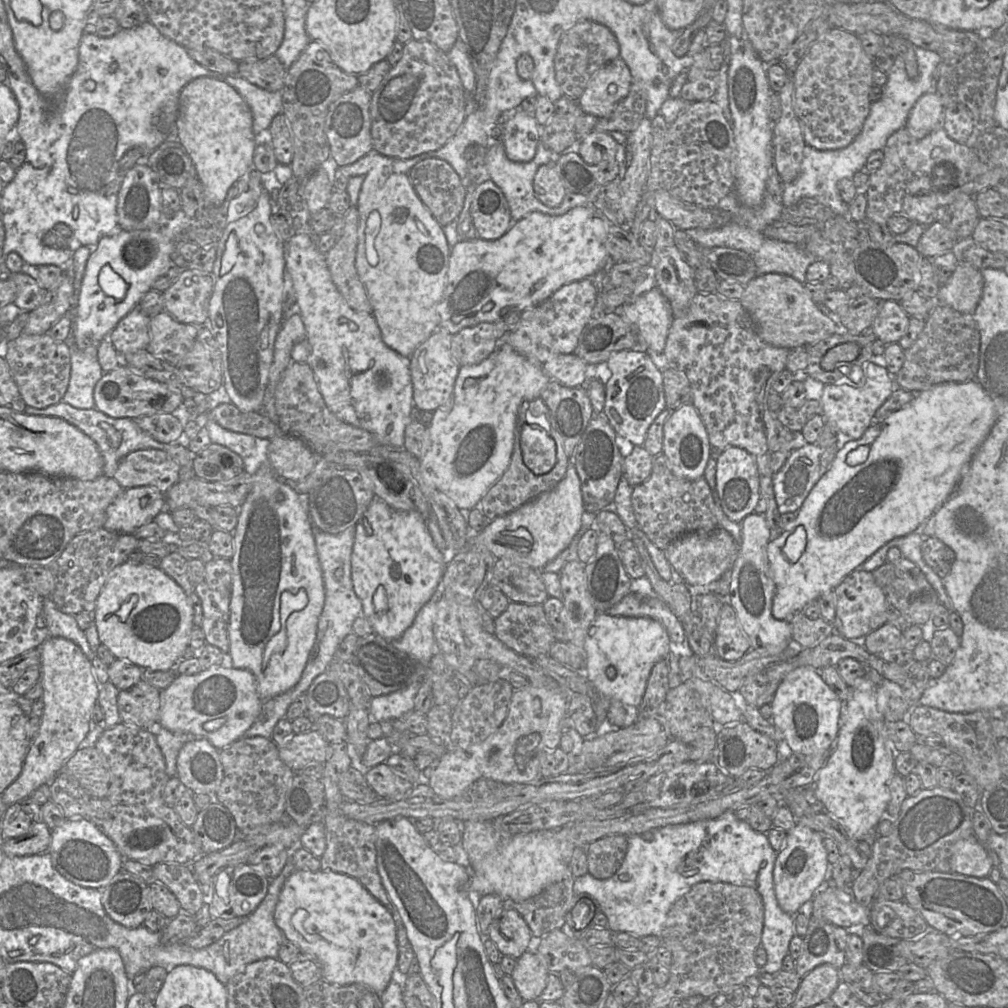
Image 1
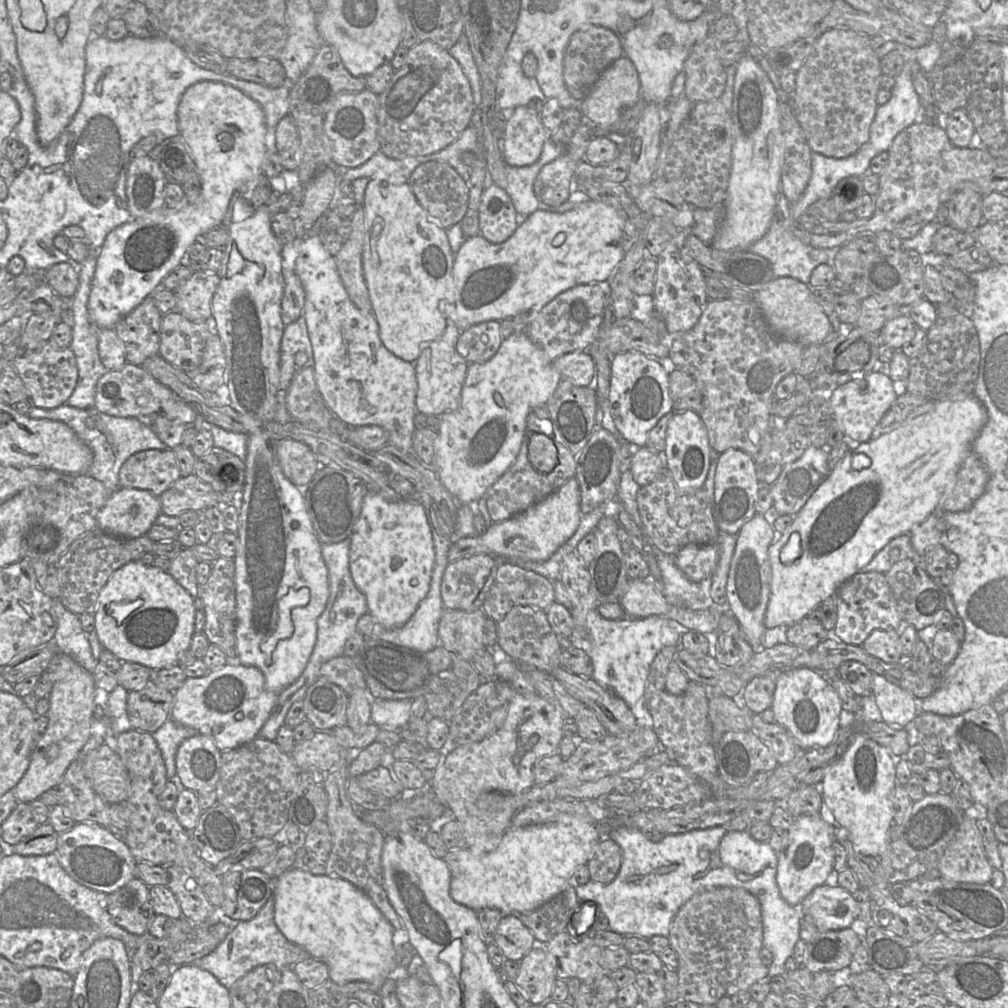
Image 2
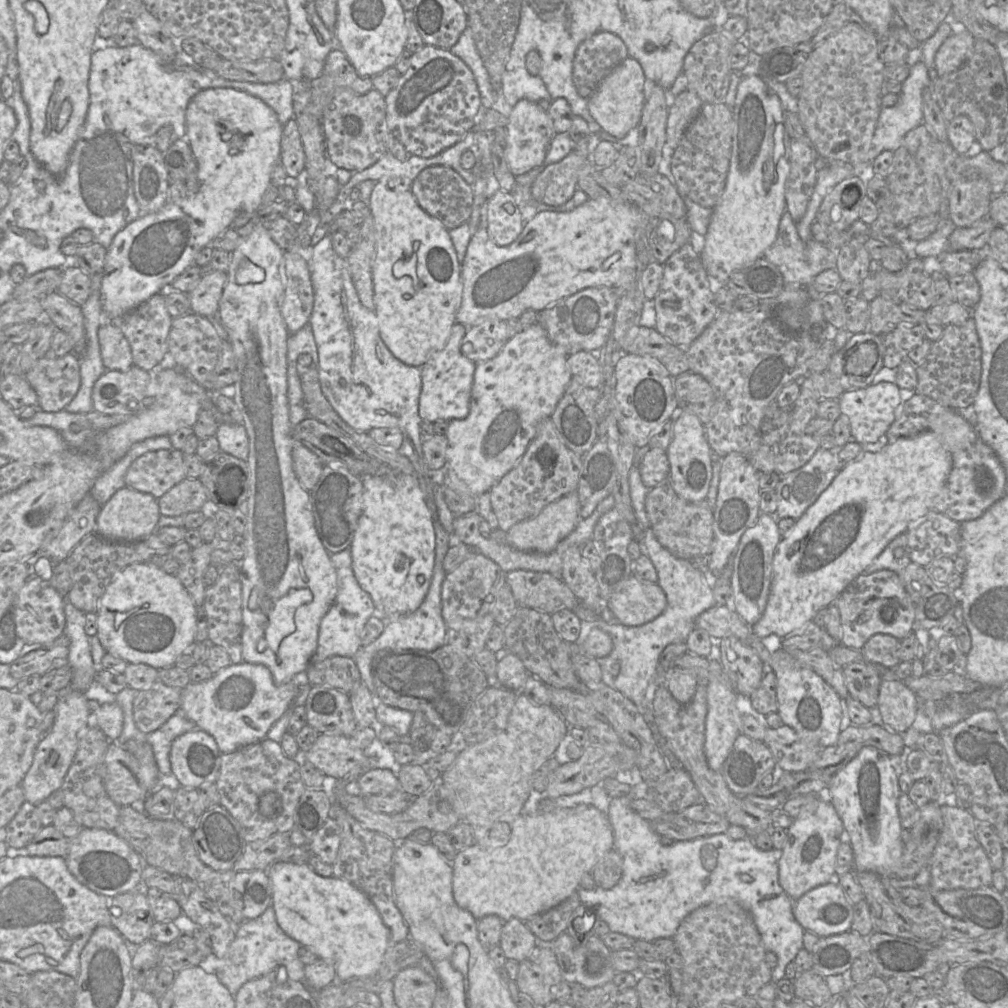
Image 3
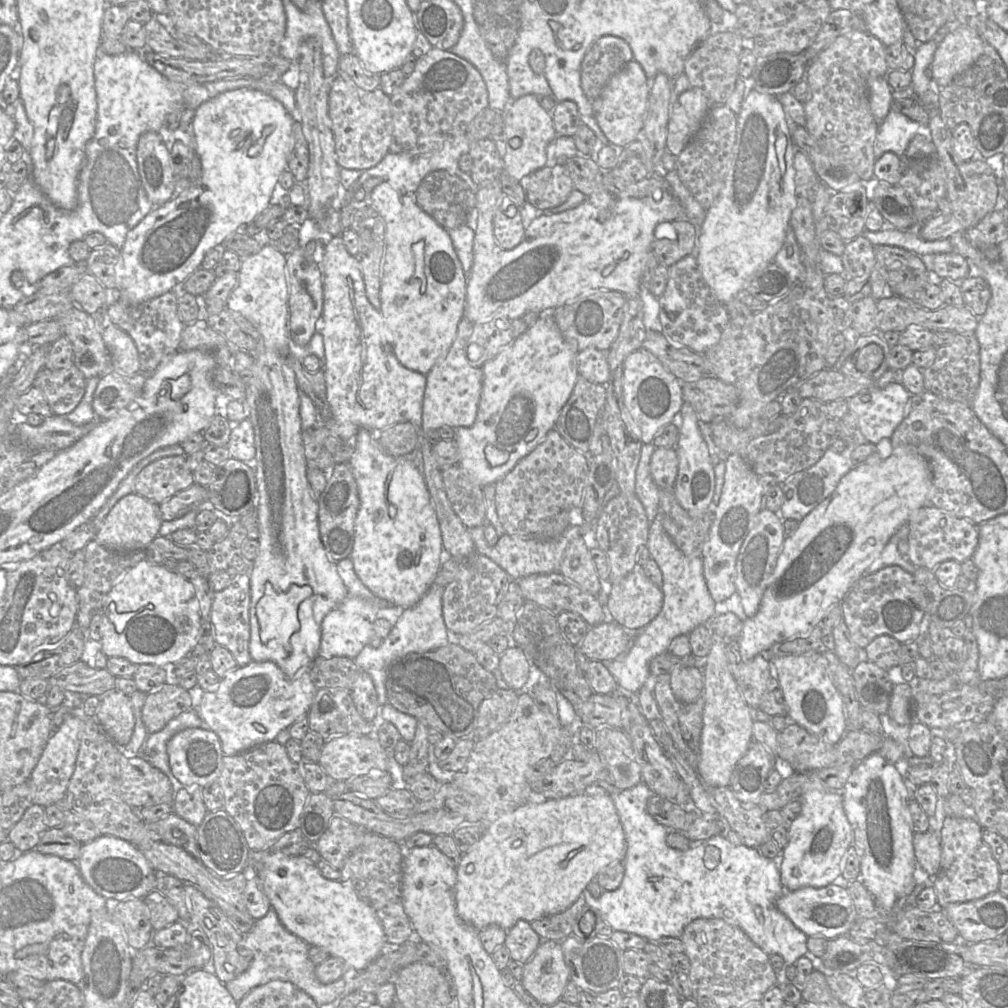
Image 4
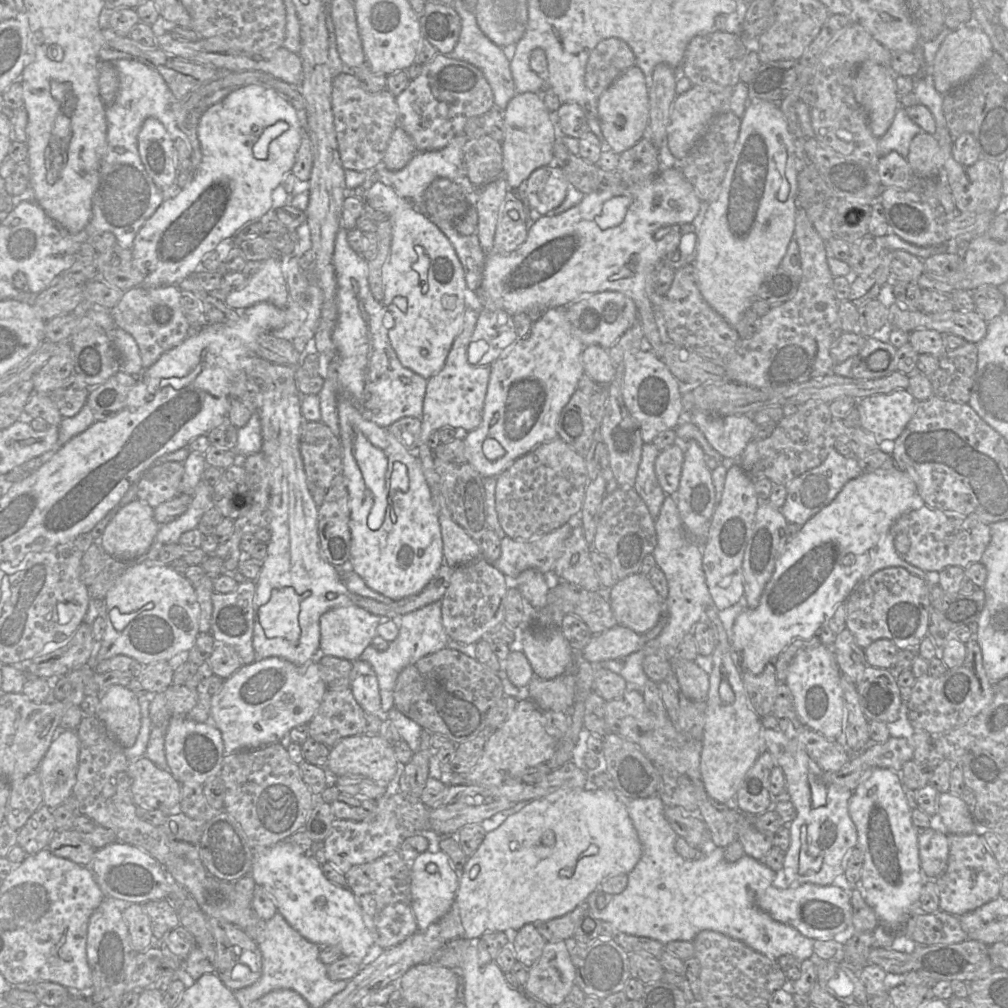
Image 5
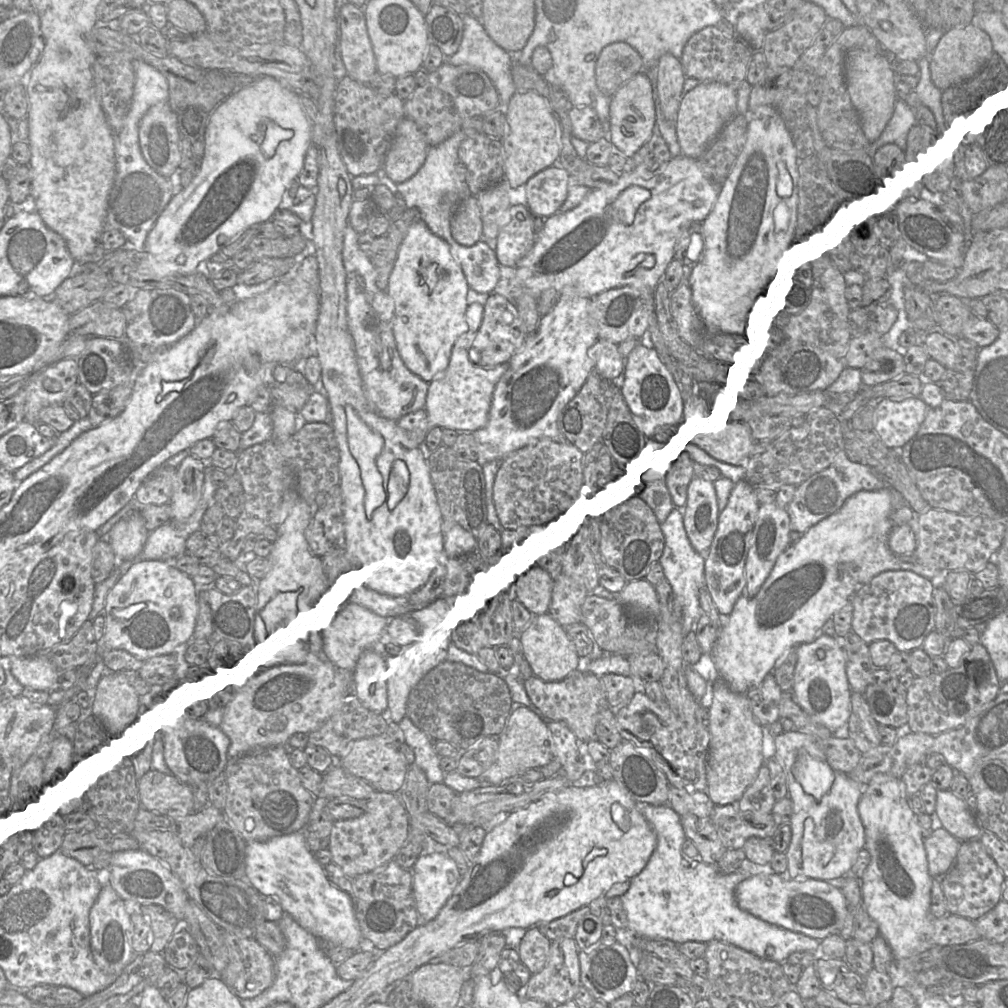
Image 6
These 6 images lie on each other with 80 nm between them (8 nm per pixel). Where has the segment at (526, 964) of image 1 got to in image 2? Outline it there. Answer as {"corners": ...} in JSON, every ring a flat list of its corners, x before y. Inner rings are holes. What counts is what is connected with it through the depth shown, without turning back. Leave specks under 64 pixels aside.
{"corners":[[531,949,519,962,519,971,513,981,533,1005,544,1005,550,1000,557,978,555,960,546,949]]}

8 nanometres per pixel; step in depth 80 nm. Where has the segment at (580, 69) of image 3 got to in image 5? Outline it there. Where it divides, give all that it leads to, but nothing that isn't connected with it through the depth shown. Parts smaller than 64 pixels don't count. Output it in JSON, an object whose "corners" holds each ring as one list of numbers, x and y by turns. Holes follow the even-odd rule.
{"corners":[[619,38,601,40,591,51,585,70,585,85,599,97,622,73,636,65,635,54]]}

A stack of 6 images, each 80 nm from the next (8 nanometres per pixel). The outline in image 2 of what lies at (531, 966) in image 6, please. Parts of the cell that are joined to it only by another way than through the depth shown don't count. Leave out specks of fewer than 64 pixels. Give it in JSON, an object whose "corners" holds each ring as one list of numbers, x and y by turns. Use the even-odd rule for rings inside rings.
{"corners":[[504,914,497,926,494,943,506,959,520,962,533,949,534,938,516,914]]}

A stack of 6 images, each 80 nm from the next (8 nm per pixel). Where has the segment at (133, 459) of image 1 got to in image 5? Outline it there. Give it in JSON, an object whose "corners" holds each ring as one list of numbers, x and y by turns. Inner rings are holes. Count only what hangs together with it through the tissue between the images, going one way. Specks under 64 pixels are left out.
{"corners":[[181,462,151,466,138,480,137,499,152,508,173,499,181,493,183,474,184,465]]}

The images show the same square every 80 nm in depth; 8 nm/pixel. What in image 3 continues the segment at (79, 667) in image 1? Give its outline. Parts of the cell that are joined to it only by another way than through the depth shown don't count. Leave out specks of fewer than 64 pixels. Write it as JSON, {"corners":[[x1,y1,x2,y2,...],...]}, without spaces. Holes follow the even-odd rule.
{"corners":[[67,687,58,692,58,696,58,702,52,710,55,713,54,724,39,742,32,765,20,784,26,802,34,805,45,801,51,793,61,788,78,750,81,736,88,729,90,710,84,693]]}

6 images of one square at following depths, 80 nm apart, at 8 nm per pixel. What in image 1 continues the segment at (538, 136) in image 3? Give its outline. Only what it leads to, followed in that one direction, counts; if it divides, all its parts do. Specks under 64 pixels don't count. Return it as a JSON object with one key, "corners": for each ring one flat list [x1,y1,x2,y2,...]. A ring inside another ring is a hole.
{"corners":[[517,109,505,125,504,148,508,159,531,161,540,142,541,127,532,113]]}

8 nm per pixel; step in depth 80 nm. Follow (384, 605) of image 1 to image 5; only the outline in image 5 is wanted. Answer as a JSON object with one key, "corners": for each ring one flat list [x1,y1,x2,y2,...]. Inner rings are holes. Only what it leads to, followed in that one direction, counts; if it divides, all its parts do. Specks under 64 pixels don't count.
{"corners":[[338,396,337,412,340,441,343,447,343,476,349,495,351,549,349,568,372,590,392,601,421,592,444,564,443,541,439,519,422,464,387,428,365,419,347,397],[385,502,383,524,377,529,368,525,371,509]]}

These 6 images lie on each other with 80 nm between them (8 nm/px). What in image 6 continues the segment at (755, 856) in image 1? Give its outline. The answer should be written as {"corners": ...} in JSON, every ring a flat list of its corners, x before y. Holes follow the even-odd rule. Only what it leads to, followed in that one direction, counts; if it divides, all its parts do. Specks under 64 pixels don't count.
{"corners":[[637,804,655,831,657,844,646,866,630,880,629,889,620,897,627,914,628,929,636,937,667,939,676,944,719,940,779,964,786,962,794,952,819,953,819,940,769,924,737,905,735,890,738,884,753,875,771,872,769,866,758,865,746,858,735,872,723,874,715,864,689,860,681,852,686,836,680,815,669,805]]}

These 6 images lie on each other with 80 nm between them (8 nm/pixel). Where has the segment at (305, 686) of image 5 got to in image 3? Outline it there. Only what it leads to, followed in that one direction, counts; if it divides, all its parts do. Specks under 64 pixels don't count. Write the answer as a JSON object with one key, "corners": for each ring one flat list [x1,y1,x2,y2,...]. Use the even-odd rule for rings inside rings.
{"corners":[[230,664,200,683,189,683,181,691,180,711,199,729,215,739,221,754,264,739,271,726,293,705,300,684,276,685,270,670,262,664]]}

